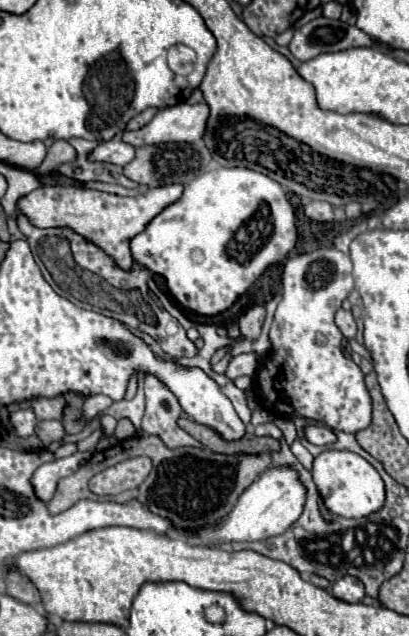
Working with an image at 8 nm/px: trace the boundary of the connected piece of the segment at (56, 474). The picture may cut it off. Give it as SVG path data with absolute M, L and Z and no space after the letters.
M73 453L71 457L55 459L55 461L51 461L51 463L43 463L43 465L33 473L33 479L31 479L31 485L33 485L33 489L35 489L35 495L37 495L43 503L49 503L51 497L55 495L55 489L57 489L59 479L75 473L89 457L91 457L91 453Z

